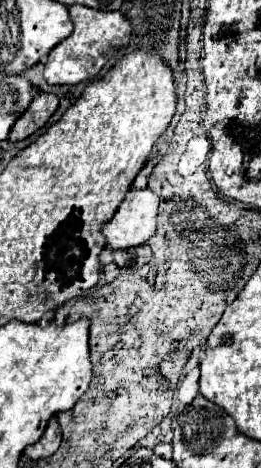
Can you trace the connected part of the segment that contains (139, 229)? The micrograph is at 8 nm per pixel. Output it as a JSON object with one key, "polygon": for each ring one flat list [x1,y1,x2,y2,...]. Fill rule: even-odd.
{"polygon":[[130,188,114,216,102,226,106,244,112,250,124,250,148,242,156,230,158,204,160,198,150,188]]}

